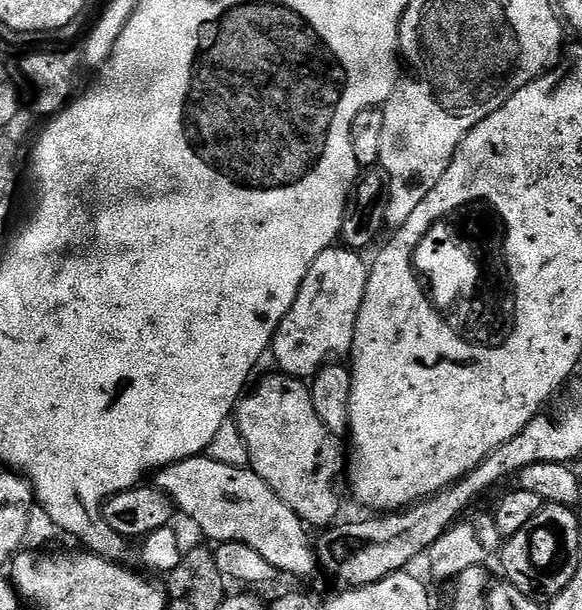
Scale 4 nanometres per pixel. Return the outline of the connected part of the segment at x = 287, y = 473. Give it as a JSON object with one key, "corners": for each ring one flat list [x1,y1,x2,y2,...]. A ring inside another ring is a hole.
{"corners":[[275,376,269,381,262,382,253,393,245,392,234,409,234,421,236,417,234,428,240,444,244,447,247,468,261,484,267,485,272,490,272,494,282,504,293,509,305,526,331,526,337,520,336,512,340,509,340,501,336,498,338,461,336,449,332,446,333,438,314,415,305,382,300,379]]}

